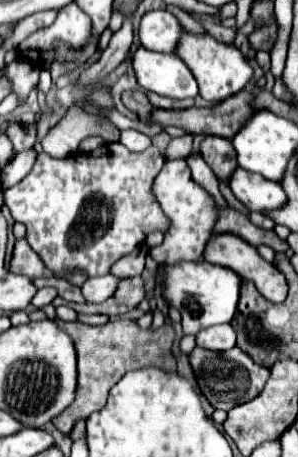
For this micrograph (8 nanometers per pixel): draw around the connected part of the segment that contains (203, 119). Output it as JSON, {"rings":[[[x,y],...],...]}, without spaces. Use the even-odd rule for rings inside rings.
{"rings":[[[239,91],[235,97],[227,97],[227,101],[221,101],[213,107],[191,107],[185,111],[163,111],[153,109],[149,119],[153,123],[159,123],[163,127],[175,125],[179,129],[185,129],[193,135],[219,135],[225,139],[231,139],[239,125],[247,121],[247,117],[255,111],[251,109],[253,95],[247,91]]]}

